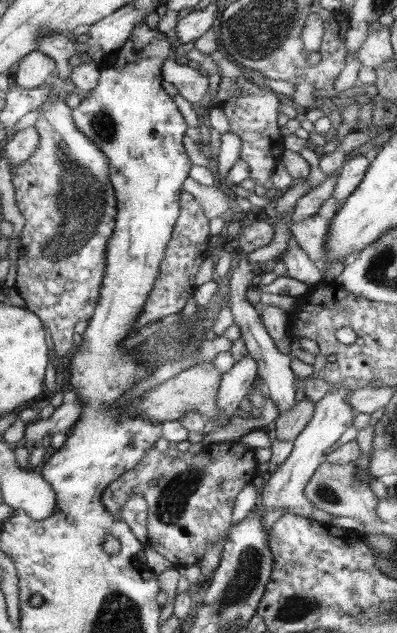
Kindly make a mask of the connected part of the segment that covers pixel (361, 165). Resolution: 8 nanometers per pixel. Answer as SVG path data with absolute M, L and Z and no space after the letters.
M348 152L348 154L350 159L343 164L332 194L332 198L338 200L341 206L355 192L354 190L358 188L371 163L366 156L360 154L353 155L351 152Z

